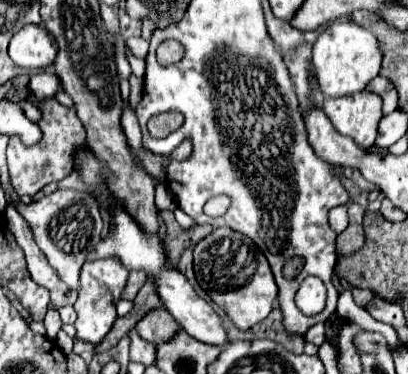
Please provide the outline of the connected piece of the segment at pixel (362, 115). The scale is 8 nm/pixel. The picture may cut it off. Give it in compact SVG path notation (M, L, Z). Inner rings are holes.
M359 91L341 99L325 99L323 111L341 135L349 135L363 151L369 151L377 137L381 99L375 93Z

